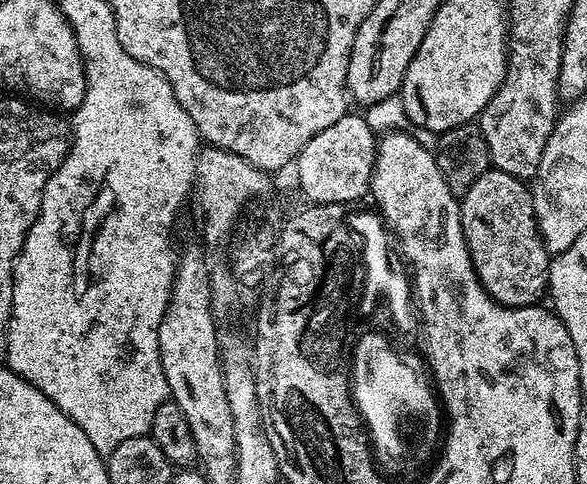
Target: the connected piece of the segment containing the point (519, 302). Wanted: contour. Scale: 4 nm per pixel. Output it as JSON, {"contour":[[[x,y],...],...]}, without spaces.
{"contour":[[[488,170],[469,186],[469,190],[459,200],[461,230],[475,267],[475,273],[483,283],[483,288],[497,303],[507,308],[529,308],[540,303],[548,295],[547,271],[552,257],[543,244],[539,227],[535,221],[535,211],[531,201],[531,188],[524,181],[504,172]]]}

